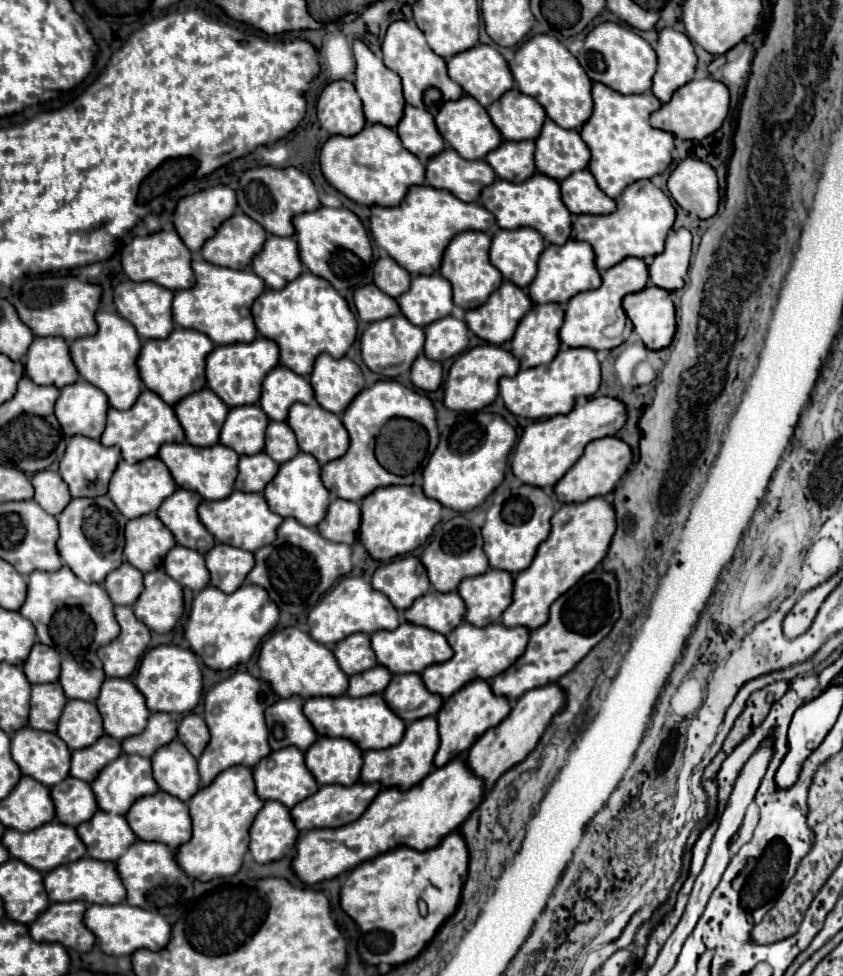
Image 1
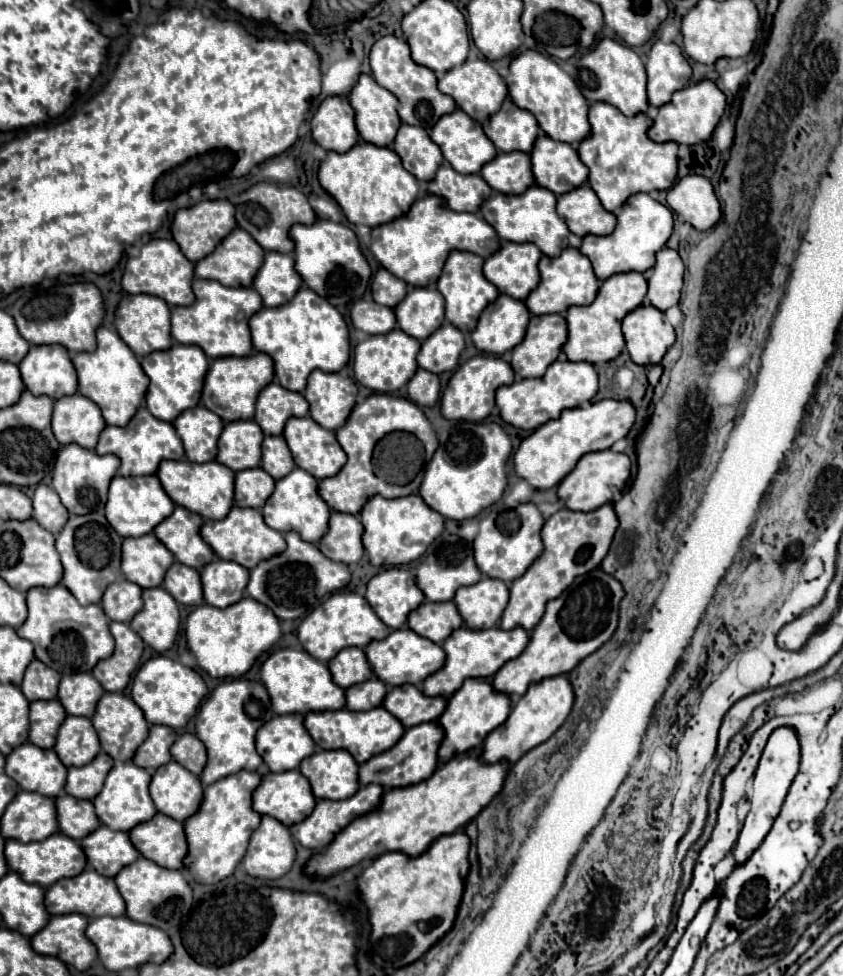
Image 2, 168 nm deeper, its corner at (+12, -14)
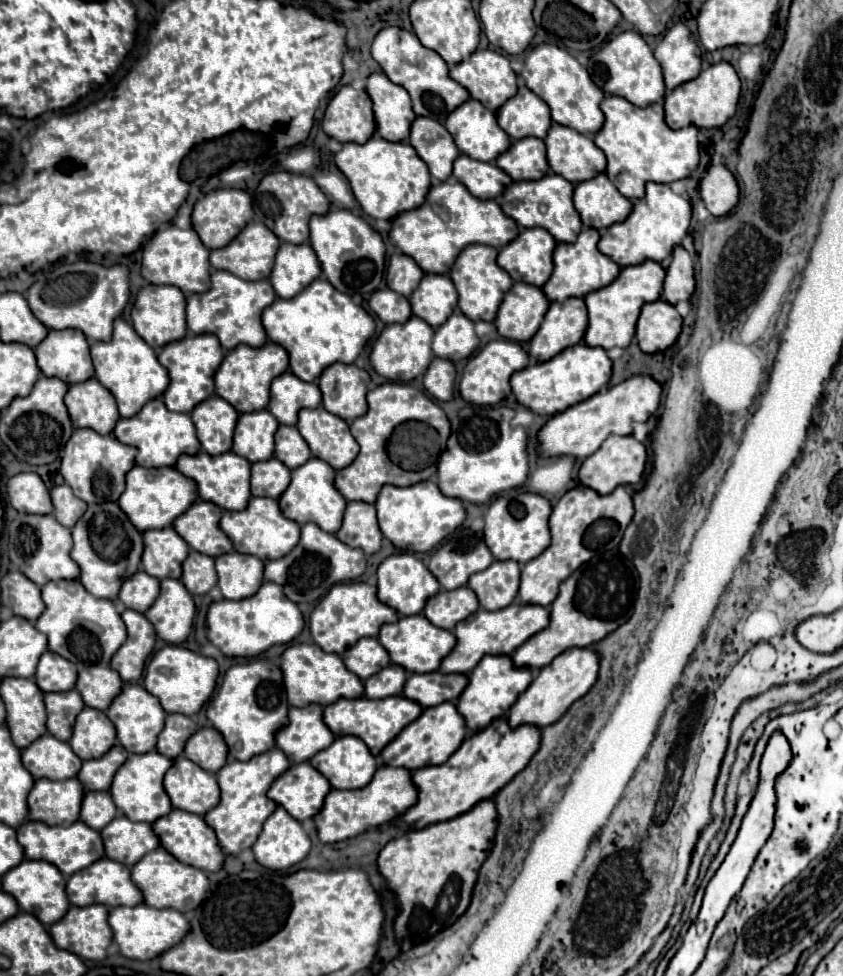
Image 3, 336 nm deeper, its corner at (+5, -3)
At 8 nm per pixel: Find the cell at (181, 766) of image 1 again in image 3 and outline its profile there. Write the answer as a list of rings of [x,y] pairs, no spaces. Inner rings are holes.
[[[188,758],[174,762],[164,778],[164,788],[172,800],[172,806],[198,816],[204,816],[220,802],[216,776]]]

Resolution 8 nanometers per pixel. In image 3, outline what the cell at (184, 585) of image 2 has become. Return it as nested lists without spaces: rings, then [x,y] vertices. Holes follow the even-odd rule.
[[[190,552],[186,562],[182,564],[182,578],[180,578],[190,594],[206,594],[210,588],[218,584],[218,576],[214,570],[214,558]]]

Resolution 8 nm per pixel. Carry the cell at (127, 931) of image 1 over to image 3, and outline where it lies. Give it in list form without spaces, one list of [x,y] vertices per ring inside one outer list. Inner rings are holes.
[[[138,904],[138,906],[118,906],[110,910],[108,916],[108,924],[114,932],[114,940],[120,946],[120,952],[126,958],[132,960],[152,960],[156,956],[160,956],[162,952],[170,950],[172,946],[176,946],[188,932],[190,932],[190,922],[186,920],[186,916],[174,908],[152,908],[146,904]]]

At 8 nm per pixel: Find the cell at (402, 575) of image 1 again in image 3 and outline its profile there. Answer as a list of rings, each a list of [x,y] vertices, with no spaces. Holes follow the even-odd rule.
[[[412,552],[388,556],[378,566],[376,576],[378,576],[378,598],[404,616],[420,614],[428,598],[432,598],[440,590],[440,582],[432,576],[432,572],[424,566],[424,562]]]

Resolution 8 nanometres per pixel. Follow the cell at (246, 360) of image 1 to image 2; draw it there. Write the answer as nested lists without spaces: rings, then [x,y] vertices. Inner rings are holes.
[[[251,353],[247,357],[221,357],[215,359],[205,375],[201,403],[217,413],[225,423],[251,419],[255,415],[255,399],[259,391],[273,381],[273,363],[269,355]]]

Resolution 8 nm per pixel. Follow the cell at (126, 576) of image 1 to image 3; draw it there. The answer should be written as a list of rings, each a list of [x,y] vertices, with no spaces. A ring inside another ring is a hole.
[[[138,570],[130,580],[126,580],[126,584],[122,584],[120,600],[124,602],[126,608],[144,614],[158,598],[158,592],[160,580],[146,574],[144,570]]]

